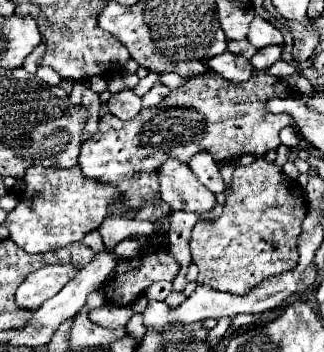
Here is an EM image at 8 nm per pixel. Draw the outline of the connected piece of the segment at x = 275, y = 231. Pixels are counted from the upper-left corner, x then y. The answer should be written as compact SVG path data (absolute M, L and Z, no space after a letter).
M257 158L249 166L237 166L231 183L231 194L223 206L223 216L215 222L197 222L191 236L191 254L193 262L199 266L197 284L207 284L215 290L231 294L247 294L255 284L261 284L265 278L279 272L287 272L297 264L297 238L301 232L301 222L307 214L307 200L303 188L287 178L283 170L265 158Z

